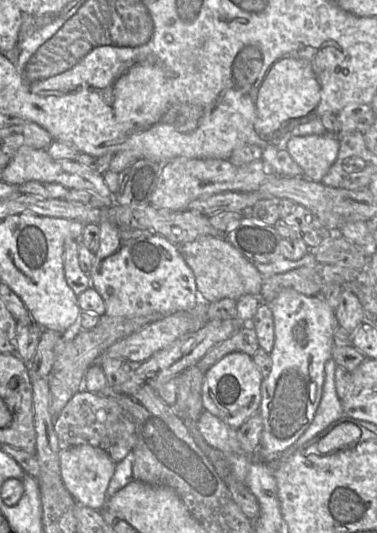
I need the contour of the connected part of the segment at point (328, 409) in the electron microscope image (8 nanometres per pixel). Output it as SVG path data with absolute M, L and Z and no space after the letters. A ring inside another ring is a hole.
M330 358L325 364L325 382L321 401L314 419L304 434L279 459L287 459L296 452L304 450L310 442L319 436L332 423L345 416L342 400L338 397L335 386L337 364Z

